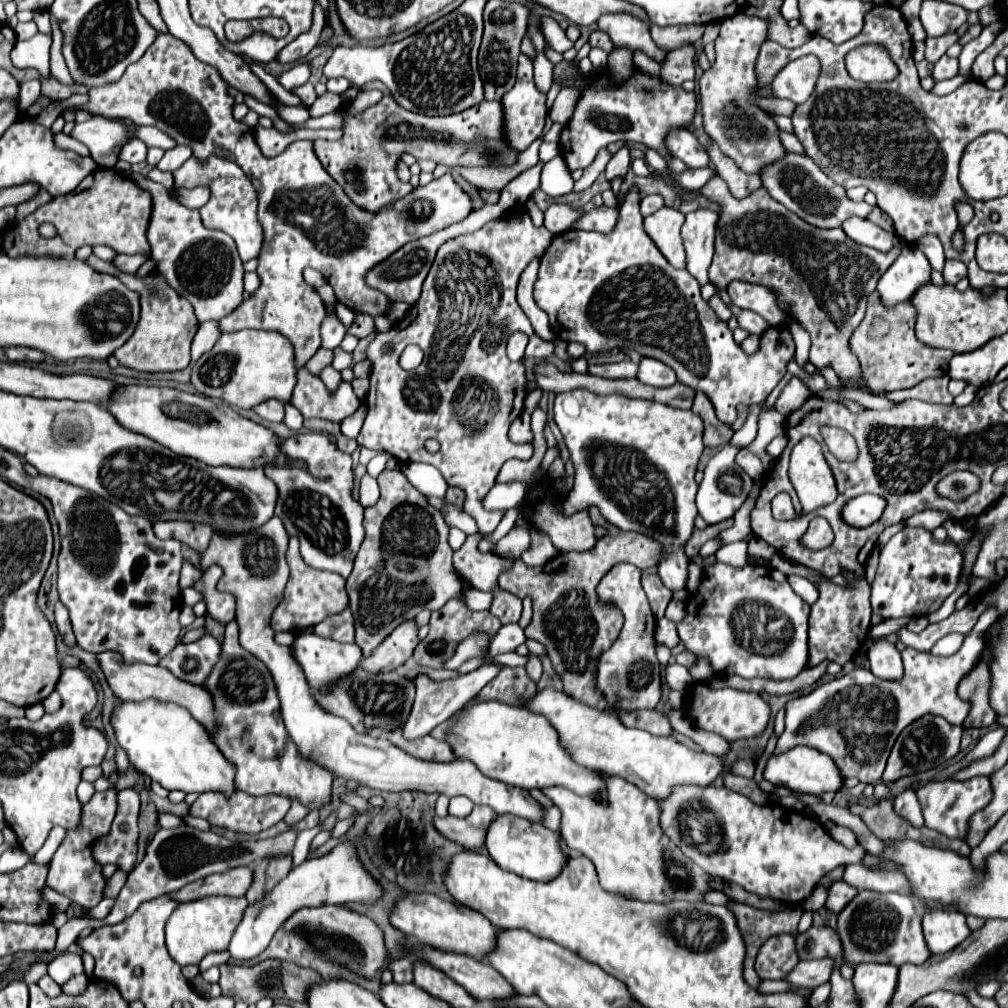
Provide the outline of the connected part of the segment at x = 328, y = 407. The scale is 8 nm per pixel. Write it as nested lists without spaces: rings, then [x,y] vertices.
[[[304,367],[298,371],[298,383],[296,383],[290,403],[306,419],[320,417],[320,419],[330,419],[338,423],[346,419],[348,415],[352,415],[362,405],[362,401],[354,395],[350,383],[342,381],[338,391],[330,395],[324,383]]]

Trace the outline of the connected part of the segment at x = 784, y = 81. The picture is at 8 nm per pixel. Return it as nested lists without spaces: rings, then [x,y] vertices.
[[[814,55],[790,61],[772,81],[774,97],[790,99],[794,103],[806,101],[814,91],[818,79],[818,59]]]

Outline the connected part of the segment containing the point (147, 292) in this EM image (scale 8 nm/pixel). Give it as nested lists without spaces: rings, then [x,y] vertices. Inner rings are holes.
[[[94,255],[88,259],[88,263],[100,273],[118,277],[128,289],[140,295],[142,309],[140,309],[140,321],[136,325],[136,331],[120,349],[114,351],[120,365],[136,369],[136,371],[146,371],[146,373],[186,369],[190,365],[190,343],[198,331],[198,319],[194,315],[192,305],[174,289],[170,289],[170,285],[166,283],[160,271],[152,271],[146,277],[138,277],[136,273],[122,273],[112,263],[104,263]]]

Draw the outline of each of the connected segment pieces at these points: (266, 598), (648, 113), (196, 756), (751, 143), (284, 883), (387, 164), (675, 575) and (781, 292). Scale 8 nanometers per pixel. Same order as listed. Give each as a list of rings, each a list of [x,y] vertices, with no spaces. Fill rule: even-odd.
[[[272,517],[262,527],[252,529],[250,533],[220,533],[214,531],[212,539],[200,555],[202,571],[210,565],[222,567],[222,577],[216,585],[218,591],[232,593],[236,599],[236,617],[240,629],[240,645],[258,657],[272,673],[284,725],[298,745],[298,749],[318,763],[326,763],[332,773],[342,775],[344,779],[358,781],[378,791],[406,791],[418,789],[424,793],[444,793],[448,797],[464,795],[476,805],[488,805],[494,813],[512,813],[516,817],[524,817],[528,821],[540,821],[542,807],[536,803],[528,791],[518,789],[514,785],[502,785],[484,773],[478,773],[470,761],[450,761],[450,763],[430,763],[416,757],[410,757],[406,751],[390,745],[386,737],[372,739],[356,733],[348,721],[324,713],[320,705],[310,697],[308,683],[304,679],[304,671],[296,663],[290,647],[278,645],[274,641],[274,631],[270,627],[270,617],[278,603],[282,601],[282,593],[288,581],[288,565],[286,565],[286,547],[288,535],[278,517]]]
[[[560,61],[554,65],[552,81],[560,83],[562,87],[580,89],[574,113],[560,133],[560,155],[564,157],[570,171],[586,169],[594,161],[596,153],[614,141],[646,145],[664,157],[670,157],[668,149],[664,149],[664,135],[674,127],[686,127],[696,113],[694,93],[686,93],[682,87],[654,79],[640,69],[634,69],[628,79],[618,81],[610,75],[608,69],[588,75],[576,63]],[[596,85],[602,85],[602,89],[596,89]]]
[[[156,699],[122,701],[114,707],[110,723],[114,727],[116,741],[126,751],[130,763],[162,787],[180,789],[184,793],[234,791],[234,765],[218,753],[210,733],[176,703]]]
[[[738,13],[736,17],[730,17],[730,21],[722,21],[720,35],[716,39],[716,61],[704,75],[700,77],[700,107],[702,107],[702,117],[704,117],[704,131],[718,143],[724,155],[732,157],[740,169],[746,173],[758,173],[764,163],[776,161],[786,149],[782,147],[776,131],[776,123],[770,119],[768,113],[758,109],[750,99],[756,97],[750,93],[750,87],[756,87],[756,77],[754,77],[754,61],[758,57],[760,45],[766,41],[766,31],[768,23],[758,17],[748,17],[744,13]]]
[[[340,843],[328,855],[318,859],[308,859],[298,867],[292,867],[290,873],[276,883],[276,887],[258,899],[254,905],[248,905],[242,921],[232,933],[228,951],[234,959],[254,959],[268,945],[274,933],[282,927],[282,923],[302,907],[320,907],[320,905],[344,905],[348,901],[370,903],[382,895],[382,889],[374,877],[370,877],[360,865],[356,851],[350,843]]]
[[[384,95],[380,103],[368,107],[366,111],[358,115],[344,115],[342,125],[342,137],[338,141],[314,141],[314,153],[320,159],[322,167],[330,173],[330,177],[344,189],[344,193],[362,209],[366,211],[378,211],[390,201],[396,201],[404,193],[410,193],[413,186],[411,183],[404,183],[396,177],[396,165],[402,157],[402,153],[410,153],[416,159],[434,159],[438,163],[444,163],[448,167],[454,165],[512,165],[516,155],[512,149],[506,147],[502,141],[502,107],[500,101],[482,101],[462,113],[446,115],[446,117],[428,117],[420,113],[410,113],[402,109],[390,95]]]
[[[574,389],[574,391],[566,391],[566,393],[556,393],[556,399],[554,399],[554,421],[564,437],[564,443],[570,451],[570,459],[572,459],[572,465],[574,465],[574,487],[572,491],[566,495],[566,499],[560,501],[562,505],[562,513],[566,517],[578,513],[578,511],[584,511],[588,507],[598,507],[602,517],[606,517],[606,521],[610,521],[614,527],[622,529],[622,531],[638,531],[642,535],[648,535],[652,539],[656,539],[660,543],[660,561],[658,561],[658,575],[662,579],[662,583],[670,589],[670,591],[678,591],[678,589],[684,589],[686,587],[686,567],[688,567],[688,557],[684,553],[684,545],[686,541],[690,539],[692,531],[694,531],[694,519],[698,515],[698,509],[696,509],[696,503],[694,503],[694,497],[696,497],[696,491],[698,491],[698,483],[694,481],[694,473],[696,473],[696,465],[698,465],[698,459],[704,451],[704,443],[702,443],[702,431],[704,431],[704,423],[702,423],[702,417],[692,413],[692,411],[682,411],[682,409],[674,409],[674,407],[668,407],[668,405],[662,405],[662,403],[654,403],[654,401],[648,401],[648,399],[630,399],[630,397],[624,397],[624,395],[596,395],[596,393],[590,393],[588,389]]]
[[[718,175],[710,177],[700,195],[720,205],[714,259],[708,269],[710,283],[722,291],[728,289],[730,281],[768,287],[776,293],[778,307],[808,331],[812,339],[810,363],[818,369],[832,367],[838,377],[858,381],[858,361],[848,349],[848,339],[864,317],[868,295],[900,249],[894,247],[890,253],[882,253],[858,245],[842,227],[814,227],[774,201],[762,187],[744,199],[736,199]]]

